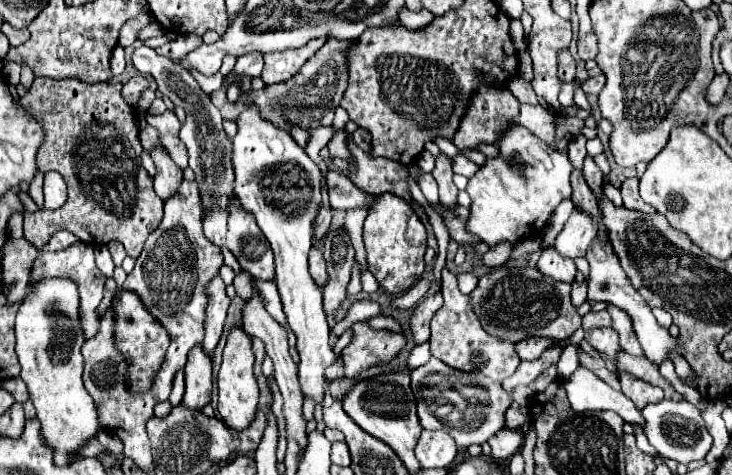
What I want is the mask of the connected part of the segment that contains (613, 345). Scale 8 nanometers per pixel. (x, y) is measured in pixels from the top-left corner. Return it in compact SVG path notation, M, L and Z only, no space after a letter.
M592 328L584 334L584 338L592 344L592 348L608 354L616 362L620 344L618 344L618 334L614 332L614 328Z

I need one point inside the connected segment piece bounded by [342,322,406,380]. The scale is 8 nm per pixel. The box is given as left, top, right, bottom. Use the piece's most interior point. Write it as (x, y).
(370, 347)

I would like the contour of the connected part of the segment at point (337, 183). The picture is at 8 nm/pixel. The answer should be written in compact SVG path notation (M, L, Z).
M336 168L328 170L328 188L330 188L330 206L336 210L356 208L362 204L372 206L372 202L376 200L374 196L356 188L344 174L338 174Z

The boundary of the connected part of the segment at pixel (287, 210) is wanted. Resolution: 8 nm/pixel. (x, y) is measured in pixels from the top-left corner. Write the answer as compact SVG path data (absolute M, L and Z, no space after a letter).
M254 102L248 104L248 110L240 112L236 118L238 132L232 138L232 164L234 164L234 178L236 178L236 188L234 192L240 198L240 204L254 214L258 226L262 228L266 240L270 242L274 250L274 260L276 260L276 284L282 296L284 304L284 314L288 318L288 324L292 332L296 334L296 348L300 352L300 366L298 366L298 378L300 386L306 398L312 398L316 404L324 400L324 370L336 362L336 354L332 352L328 344L328 322L326 314L322 310L322 290L314 284L310 272L308 272L308 252L312 248L312 222L316 218L318 206L322 204L322 194L320 194L320 168L316 162L308 158L304 148L300 148L294 138L278 128L276 124L270 124L266 118L262 118L258 106Z

